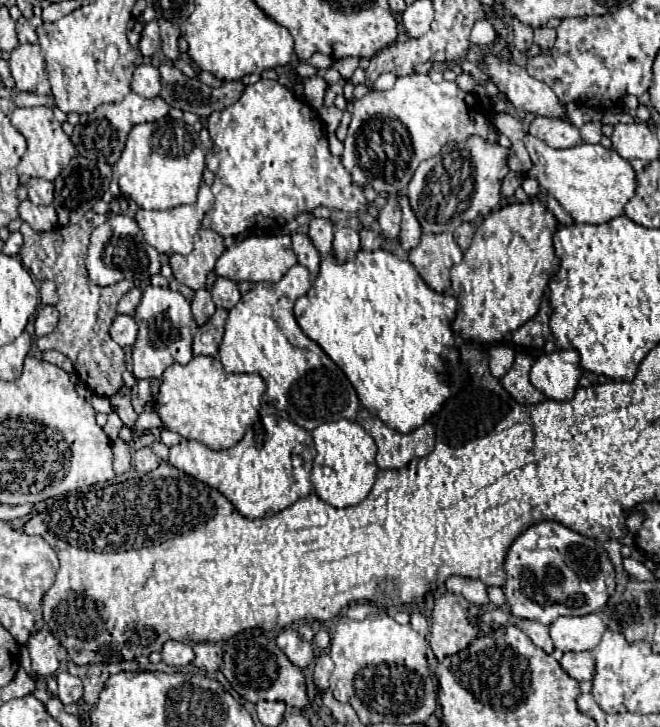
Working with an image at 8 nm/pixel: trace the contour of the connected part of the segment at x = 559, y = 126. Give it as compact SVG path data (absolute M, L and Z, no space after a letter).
M536 117L530 123L530 135L542 139L546 145L560 149L560 147L576 147L582 143L578 127L564 119L550 119L550 117Z

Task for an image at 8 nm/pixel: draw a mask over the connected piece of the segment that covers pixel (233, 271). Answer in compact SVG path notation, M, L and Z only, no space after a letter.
M272 235L272 237L246 237L242 243L226 249L214 267L216 277L226 277L232 279L234 283L240 281L280 281L284 273L296 263L296 255L292 251L290 235Z

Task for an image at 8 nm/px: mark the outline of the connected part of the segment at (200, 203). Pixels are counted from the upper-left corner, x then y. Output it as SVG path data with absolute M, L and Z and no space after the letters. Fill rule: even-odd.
M202 183L200 193L198 193L198 201L194 205L180 205L174 209L166 209L166 211L146 211L146 209L138 209L136 213L136 223L144 233L146 243L150 243L152 247L158 249L158 253L166 253L166 255L188 255L192 251L192 239L194 233L200 229L202 217L204 213L210 209L210 205L214 205L214 195L210 193L210 187L206 183Z

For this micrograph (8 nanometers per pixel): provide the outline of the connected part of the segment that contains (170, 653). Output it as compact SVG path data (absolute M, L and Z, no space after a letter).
M168 641L162 649L162 661L174 667L180 665L188 665L194 659L194 651L188 643L180 643L180 641Z

